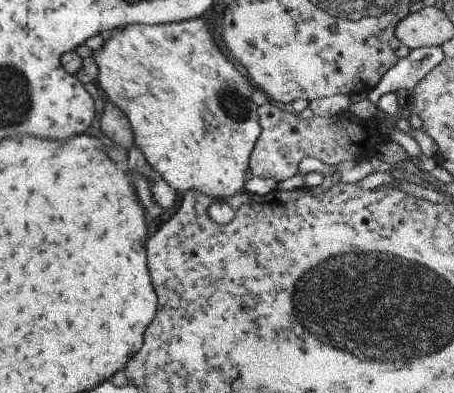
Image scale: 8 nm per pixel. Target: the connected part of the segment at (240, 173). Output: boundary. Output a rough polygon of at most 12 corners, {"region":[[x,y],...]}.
{"region":[[200,16],[91,52],[176,193],[250,177],[255,88]]}

